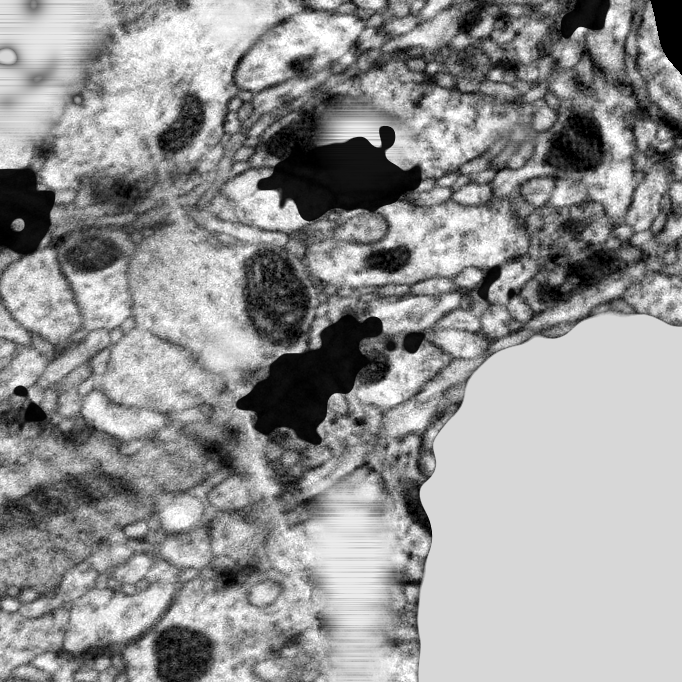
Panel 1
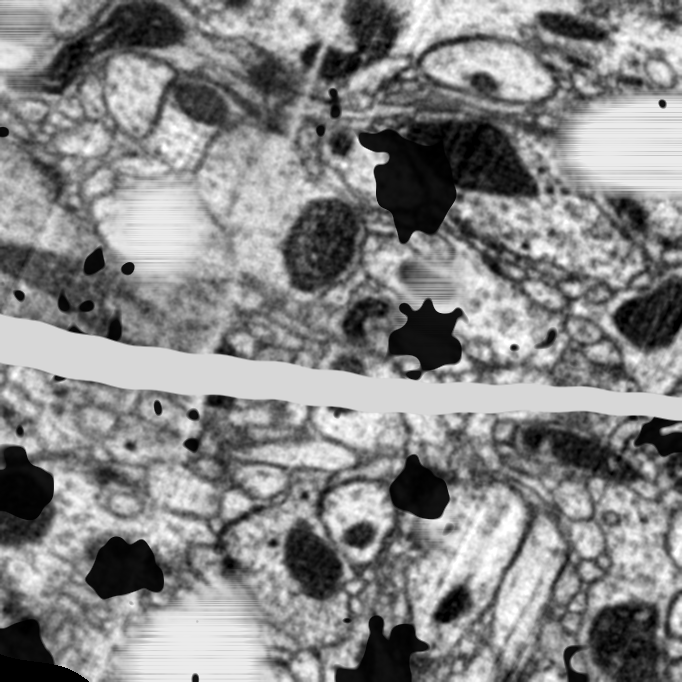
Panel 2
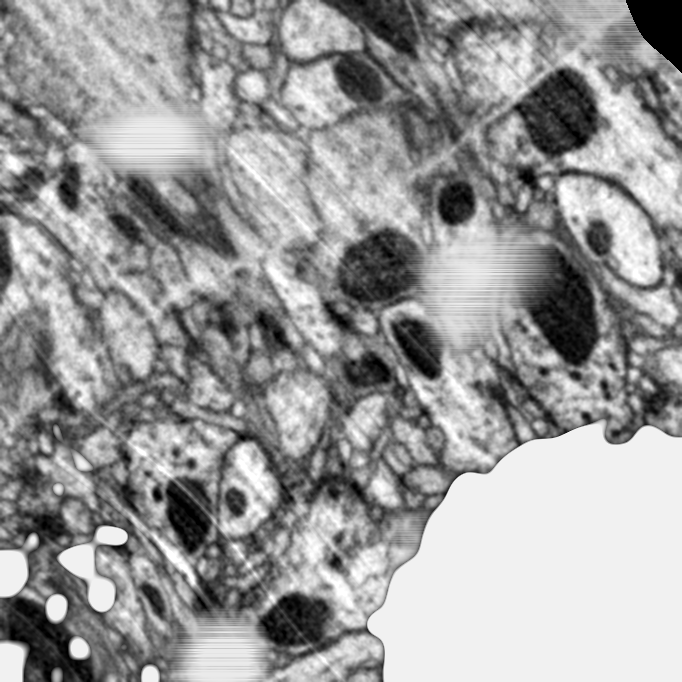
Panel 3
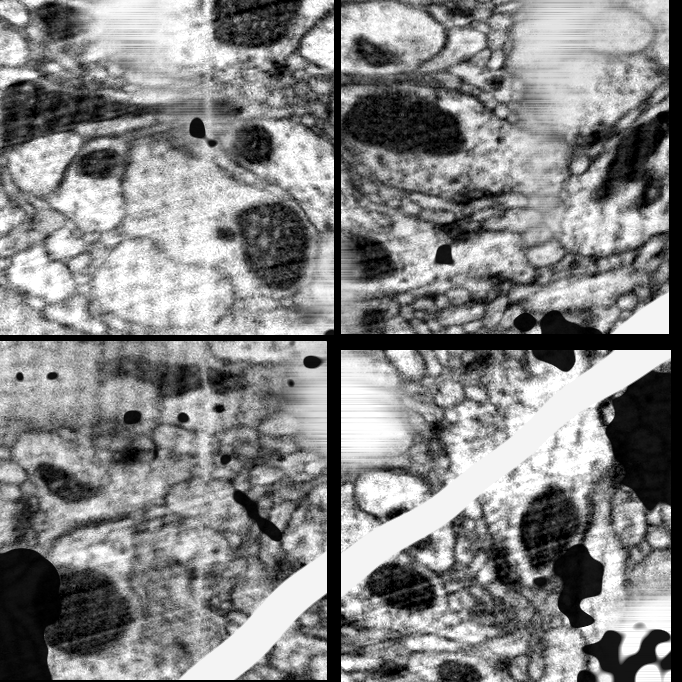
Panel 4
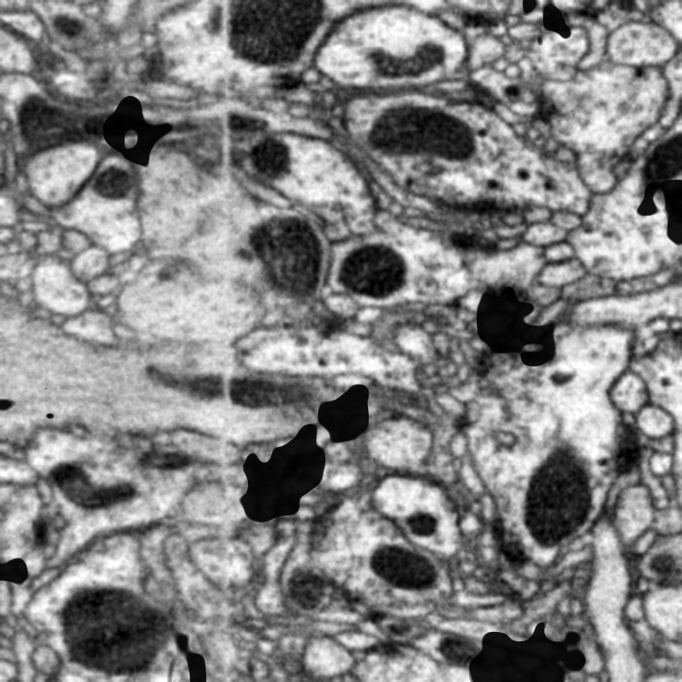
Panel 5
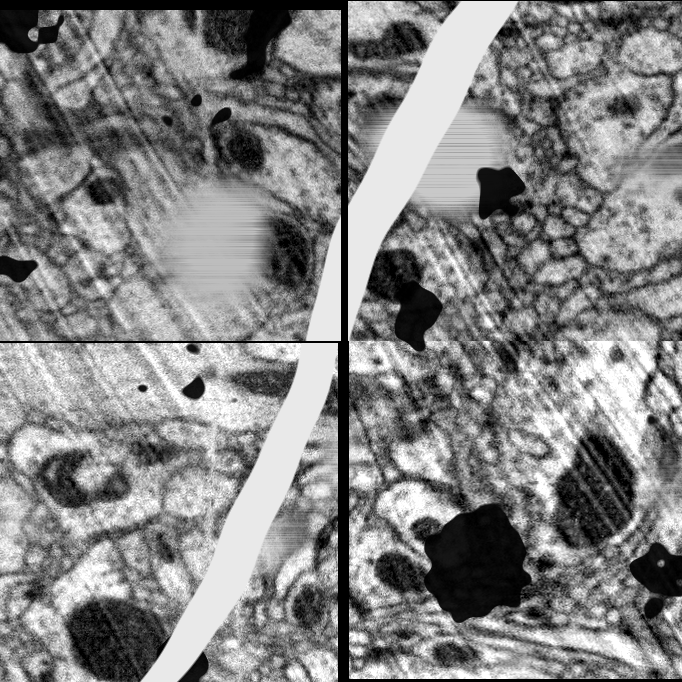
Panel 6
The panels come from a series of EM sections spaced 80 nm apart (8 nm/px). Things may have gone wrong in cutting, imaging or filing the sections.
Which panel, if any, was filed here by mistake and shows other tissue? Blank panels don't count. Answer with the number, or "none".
none

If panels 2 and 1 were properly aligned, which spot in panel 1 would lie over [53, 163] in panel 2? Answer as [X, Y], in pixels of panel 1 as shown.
[19, 404]

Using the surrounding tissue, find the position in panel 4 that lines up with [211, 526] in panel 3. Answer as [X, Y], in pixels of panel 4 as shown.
[425, 571]

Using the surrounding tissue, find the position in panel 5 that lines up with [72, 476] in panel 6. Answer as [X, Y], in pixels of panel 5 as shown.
[85, 474]

